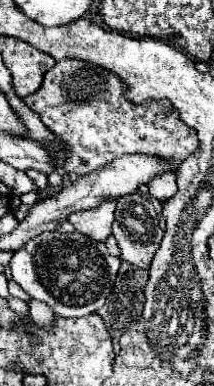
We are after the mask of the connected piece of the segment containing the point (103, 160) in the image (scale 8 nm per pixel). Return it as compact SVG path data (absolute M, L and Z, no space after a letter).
M58 60L56 66L46 72L42 86L24 98L24 102L40 114L42 122L68 144L70 158L64 172L88 174L130 152L170 158L178 166L186 156L198 150L198 132L182 124L178 112L174 112L166 100L158 100L158 104L130 104L122 92L126 92L126 86L114 72L106 72L106 68L82 60Z

